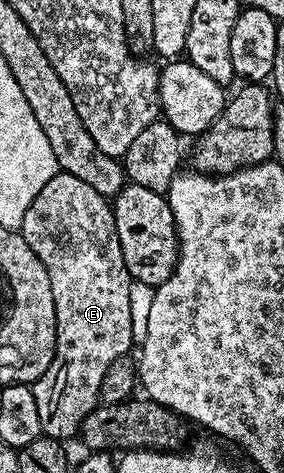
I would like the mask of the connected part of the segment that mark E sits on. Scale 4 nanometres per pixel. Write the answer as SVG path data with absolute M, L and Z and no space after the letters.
M58 170L51 175L50 181L40 190L40 194L36 194L32 206L28 206L28 210L22 219L20 231L24 242L28 242L28 246L32 246L32 254L36 254L36 258L40 258L40 262L44 262L44 266L48 270L48 278L52 282L52 294L54 295L54 305L56 306L54 357L48 366L48 370L44 370L41 378L35 380L32 385L36 394L36 410L40 414L40 426L43 433L51 436L54 440L66 442L69 441L69 436L77 437L81 433L84 418L88 418L90 411L99 407L100 386L109 364L114 359L127 355L131 351L129 348L133 349L135 347L136 343L132 334L132 302L130 301L130 285L132 281L128 270L124 266L124 250L120 250L120 238L116 234L116 222L114 221L114 209L111 201L107 197L96 194L96 190L92 190L92 186L88 186L88 182L80 182L80 178L76 178L72 174Z

